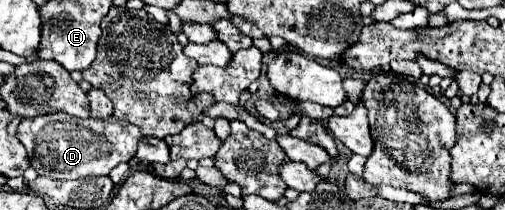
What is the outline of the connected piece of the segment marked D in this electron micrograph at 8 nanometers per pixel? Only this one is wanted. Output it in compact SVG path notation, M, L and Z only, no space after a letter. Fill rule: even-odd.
M55 112L37 118L23 118L17 138L25 146L27 154L31 154L31 166L39 176L53 180L79 180L107 176L117 164L131 162L131 158L137 154L141 132L134 124L115 118L77 120L69 114Z

